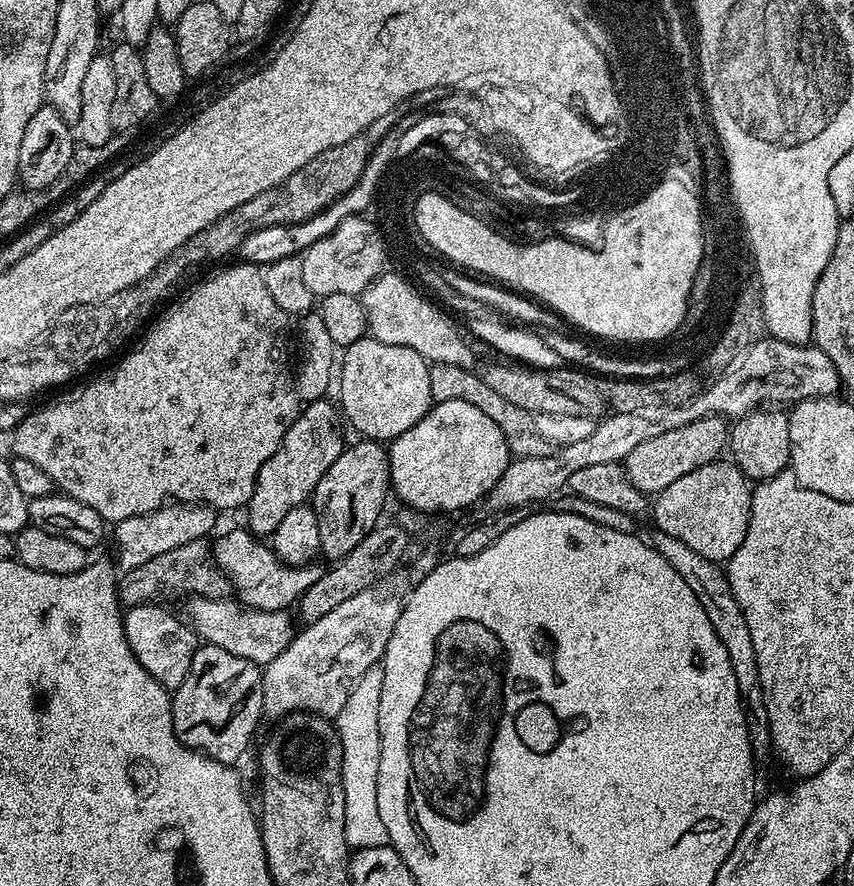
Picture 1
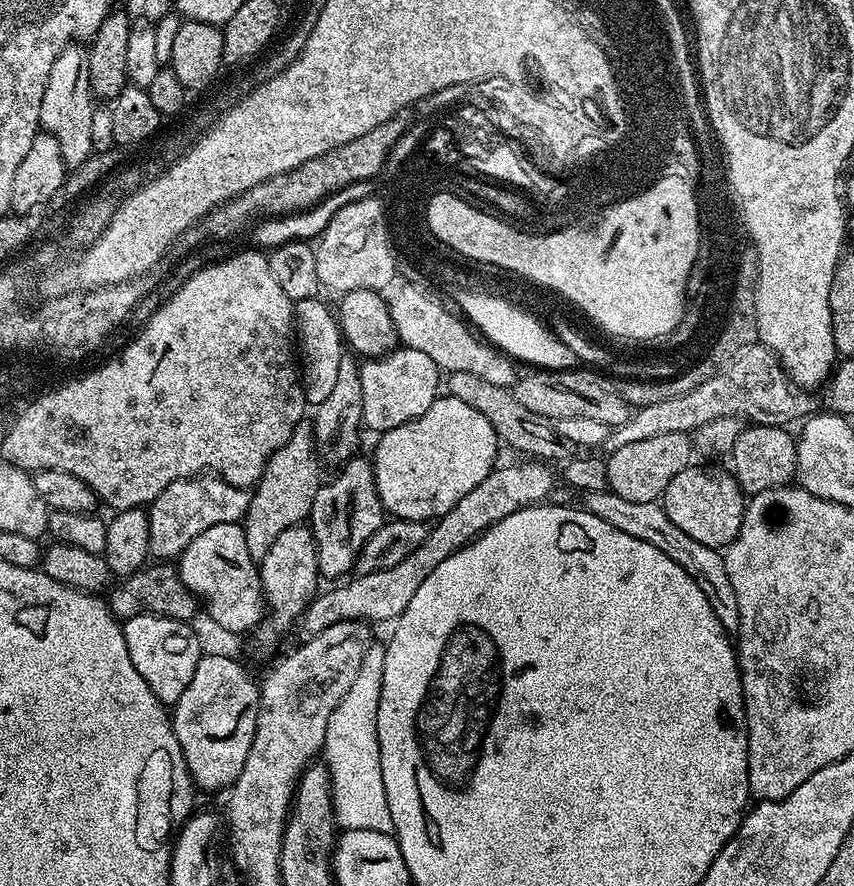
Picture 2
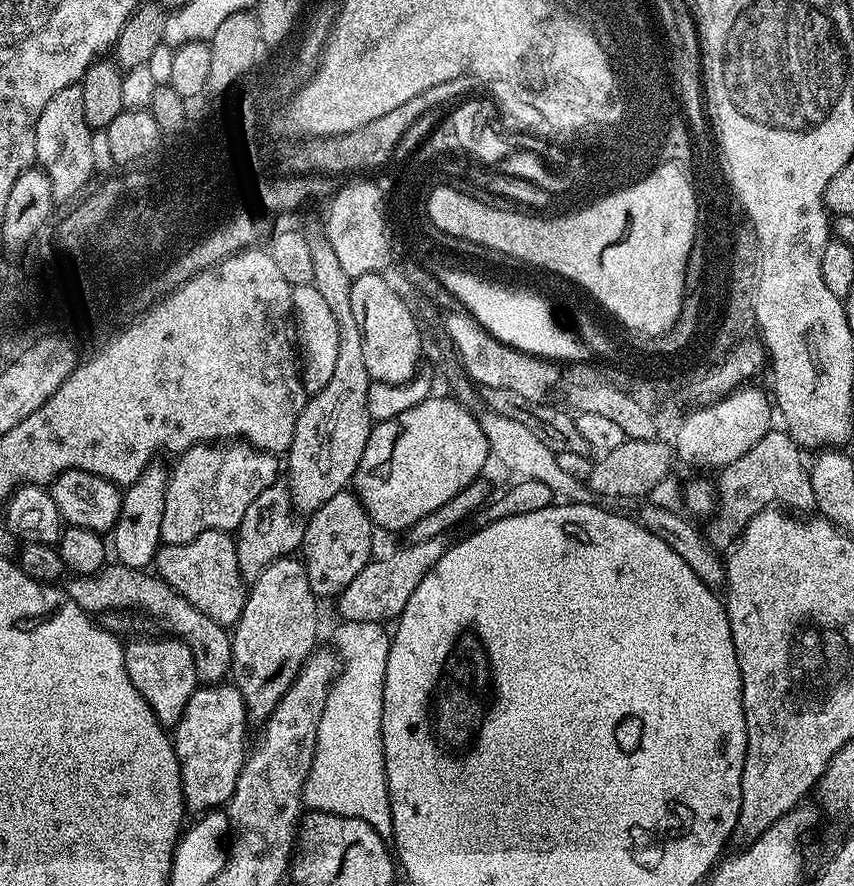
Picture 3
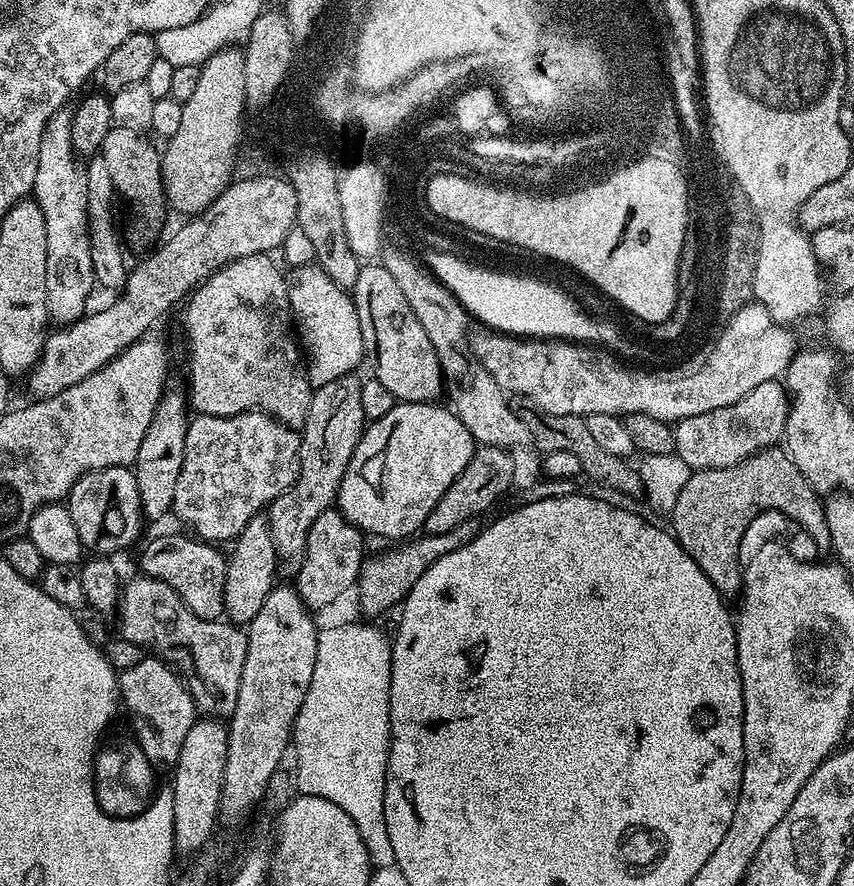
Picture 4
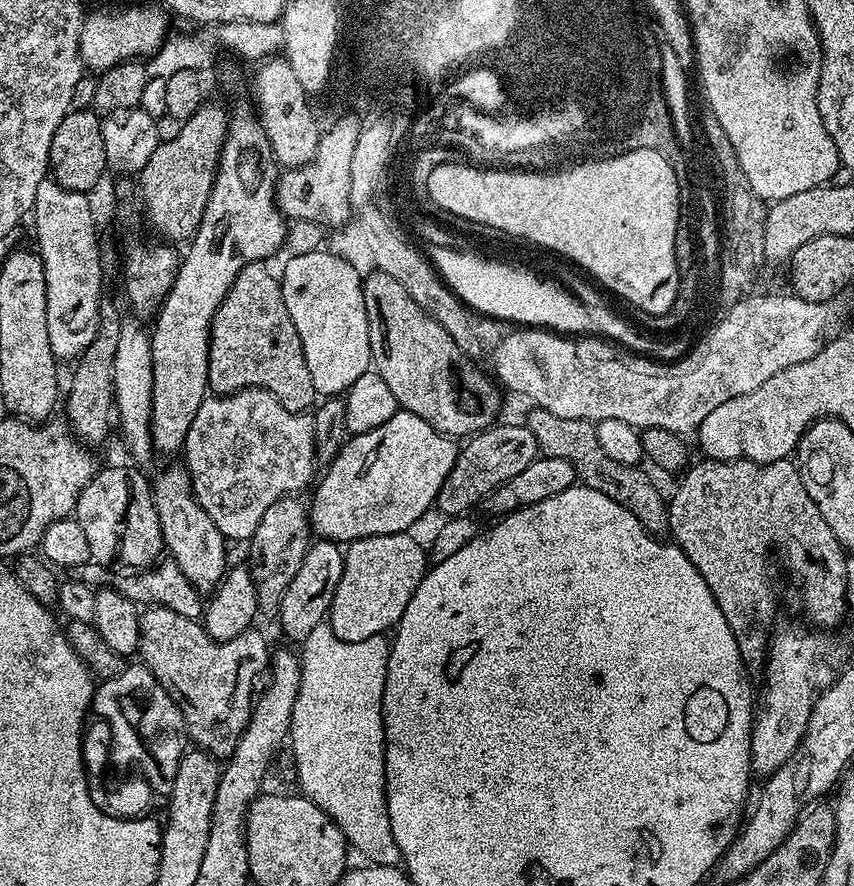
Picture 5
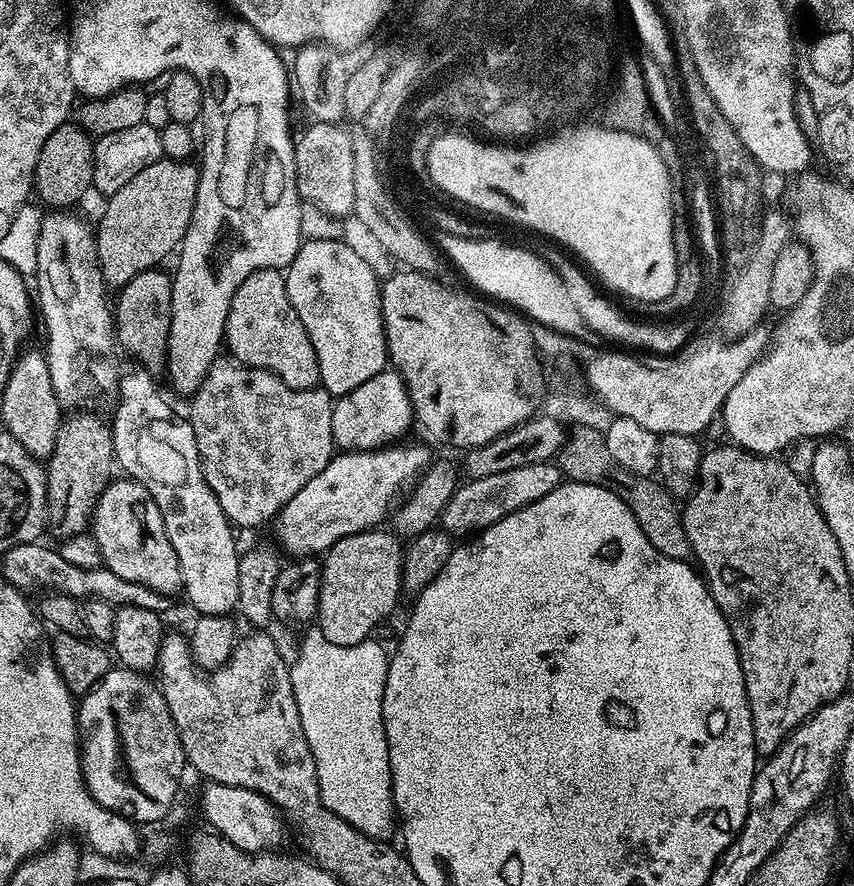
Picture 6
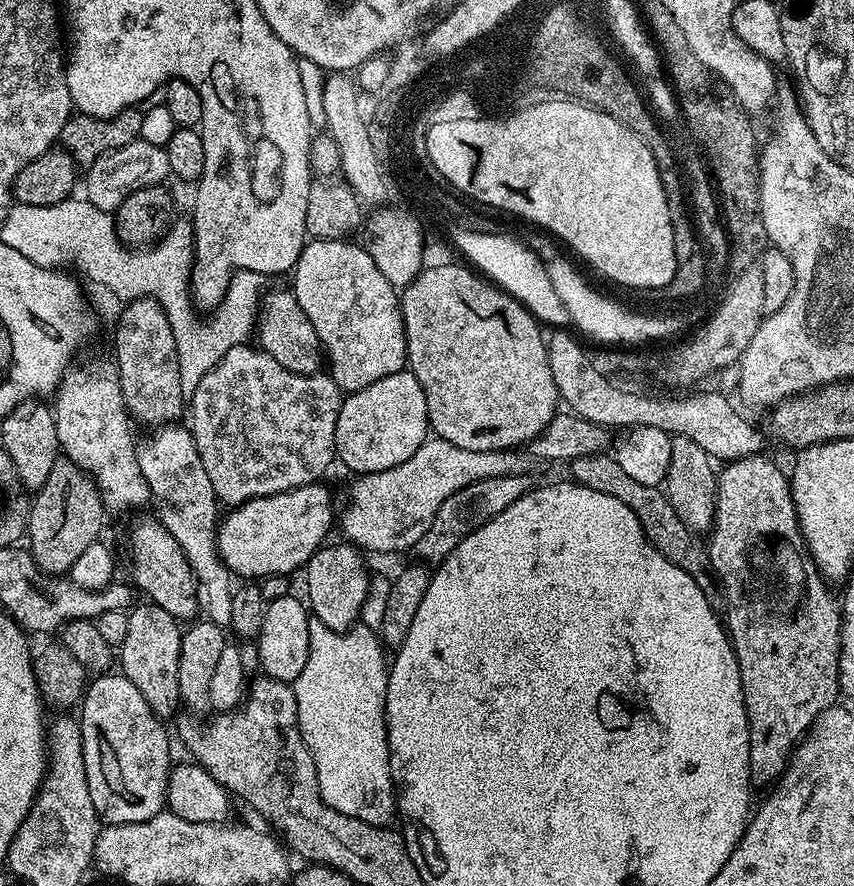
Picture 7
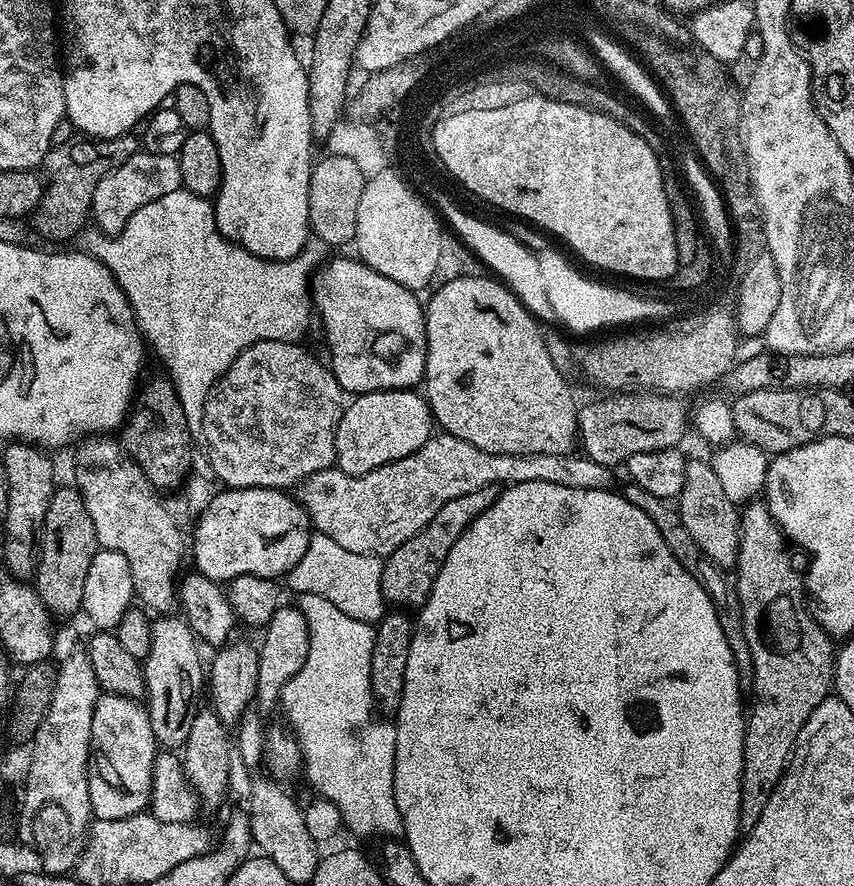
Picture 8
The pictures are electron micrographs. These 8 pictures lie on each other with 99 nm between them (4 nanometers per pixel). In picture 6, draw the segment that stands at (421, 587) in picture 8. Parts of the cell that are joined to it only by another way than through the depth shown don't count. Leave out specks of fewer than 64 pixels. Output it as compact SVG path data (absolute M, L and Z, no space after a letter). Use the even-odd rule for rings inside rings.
M530 462L530 466L518 466L514 470L486 474L486 478L477 480L469 479L464 482L468 484L461 483L446 502L440 512L439 527L453 538L471 537L494 526L494 522L506 518L506 514L514 514L514 510L522 510L522 506L530 506L530 502L546 498L546 494L550 494L550 490L554 490L561 482L562 473L552 462Z

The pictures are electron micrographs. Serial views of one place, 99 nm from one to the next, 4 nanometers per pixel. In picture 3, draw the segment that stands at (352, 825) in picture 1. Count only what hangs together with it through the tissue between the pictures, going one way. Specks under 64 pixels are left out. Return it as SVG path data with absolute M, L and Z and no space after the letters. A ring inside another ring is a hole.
M346 620L337 623L336 628L336 645L334 651L341 663L340 673L336 675L336 680L332 683L326 706L322 710L322 718L318 722L316 731L316 753L312 759L312 765L308 771L308 777L304 783L303 803L313 812L329 812L339 816L349 816L350 818L362 818L370 826L374 826L376 833L385 840L392 839L392 815L390 814L390 798L388 797L388 783L386 782L386 770L384 769L384 747L382 746L382 702L384 701L384 686L386 684L386 662L388 661L388 645L390 643L389 633L384 633L385 625L383 623L375 624L374 622L354 622Z

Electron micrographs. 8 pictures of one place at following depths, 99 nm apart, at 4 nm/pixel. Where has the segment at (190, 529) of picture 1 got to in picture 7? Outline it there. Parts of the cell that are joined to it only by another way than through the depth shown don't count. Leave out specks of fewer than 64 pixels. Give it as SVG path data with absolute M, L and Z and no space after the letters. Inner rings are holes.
M245 342L226 350L226 354L222 354L222 358L206 374L206 378L202 378L202 382L190 393L190 416L192 412L190 431L192 438L196 443L198 454L201 455L202 464L206 468L206 475L210 478L210 485L213 486L216 499L224 506L225 504L228 504L227 506L239 506L254 498L262 498L270 494L282 494L307 484L315 484L321 479L320 475L331 464L334 464L336 455L334 430L338 426L342 393L339 386L332 381L331 375L325 374L323 371L311 372L308 376L306 374L294 374L286 366L282 366L282 362L270 358L270 354L266 354L258 346L252 345L251 348L250 345L251 343Z

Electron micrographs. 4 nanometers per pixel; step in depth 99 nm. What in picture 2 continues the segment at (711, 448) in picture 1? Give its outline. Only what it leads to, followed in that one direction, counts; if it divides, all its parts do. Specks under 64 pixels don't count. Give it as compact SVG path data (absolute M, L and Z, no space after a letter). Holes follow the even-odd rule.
M683 432L660 434L622 446L609 453L605 461L609 491L628 502L657 501L672 478L691 463L691 448L694 448L691 437Z

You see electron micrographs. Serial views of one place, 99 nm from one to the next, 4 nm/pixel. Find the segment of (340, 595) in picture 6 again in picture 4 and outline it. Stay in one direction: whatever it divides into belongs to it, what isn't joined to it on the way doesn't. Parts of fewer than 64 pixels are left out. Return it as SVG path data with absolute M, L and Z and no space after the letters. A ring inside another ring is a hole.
M481 517L467 519L461 525L453 530L448 530L442 535L421 535L417 540L403 543L393 547L394 550L388 550L374 557L372 555L365 559L360 568L360 579L358 589L362 594L360 598L360 608L368 618L376 618L378 614L395 609L407 596L414 582L425 573L425 571L438 560L445 557L446 554L453 553L454 550L461 549L474 540L484 527Z

